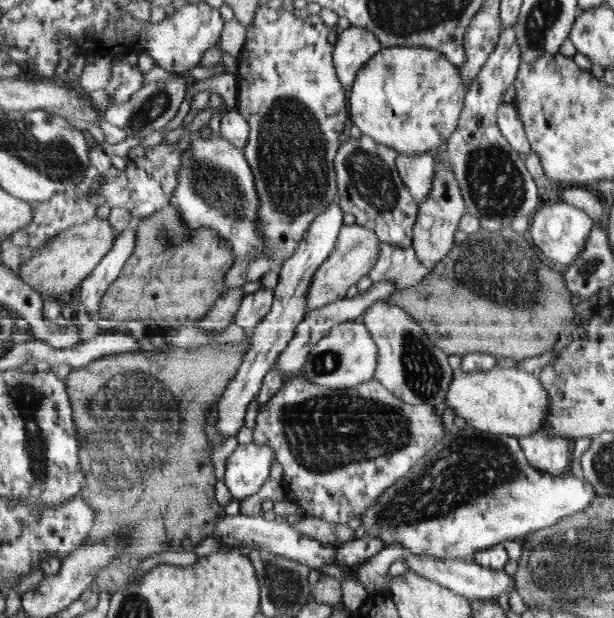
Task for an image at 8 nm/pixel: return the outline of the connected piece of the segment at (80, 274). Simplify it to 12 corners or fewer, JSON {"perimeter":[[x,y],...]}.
{"perimeter":[[110,218],[71,226],[17,271],[66,301],[115,246]]}

